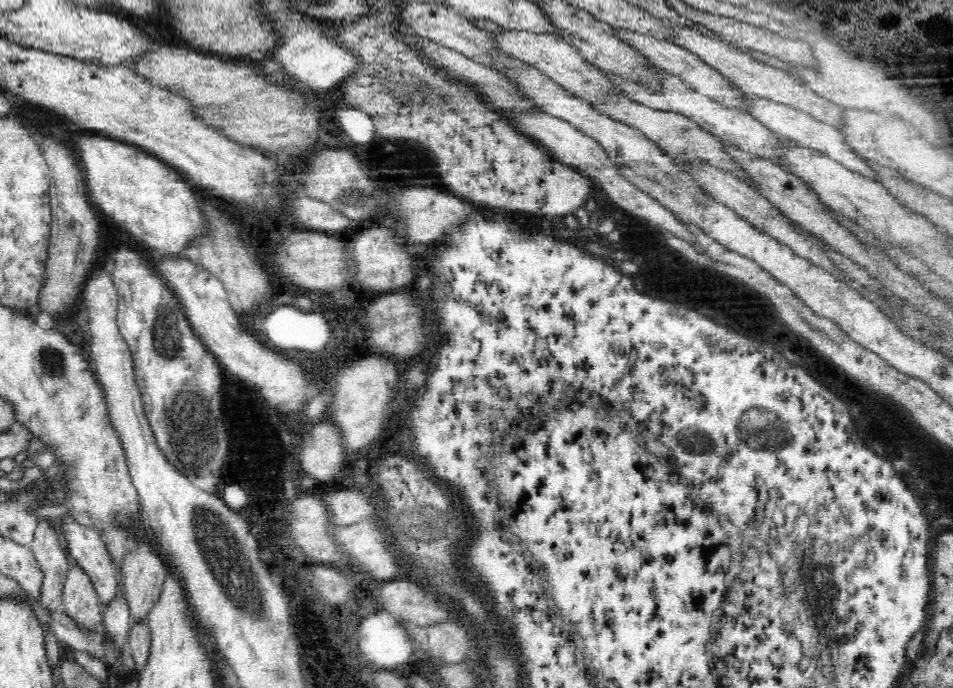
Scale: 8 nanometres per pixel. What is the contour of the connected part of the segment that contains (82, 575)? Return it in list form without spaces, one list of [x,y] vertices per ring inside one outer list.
[[[73,564],[63,589],[63,605],[70,617],[86,629],[94,629],[103,620],[102,605],[91,576]]]

